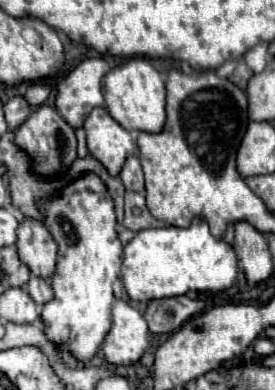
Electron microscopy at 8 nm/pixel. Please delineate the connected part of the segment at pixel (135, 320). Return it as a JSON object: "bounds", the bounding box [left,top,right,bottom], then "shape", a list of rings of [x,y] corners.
{"bounds":[102,299,148,365],"shape":[[[122,299],[112,307],[112,329],[104,337],[102,351],[114,365],[128,365],[142,357],[148,347],[146,319]]]}

